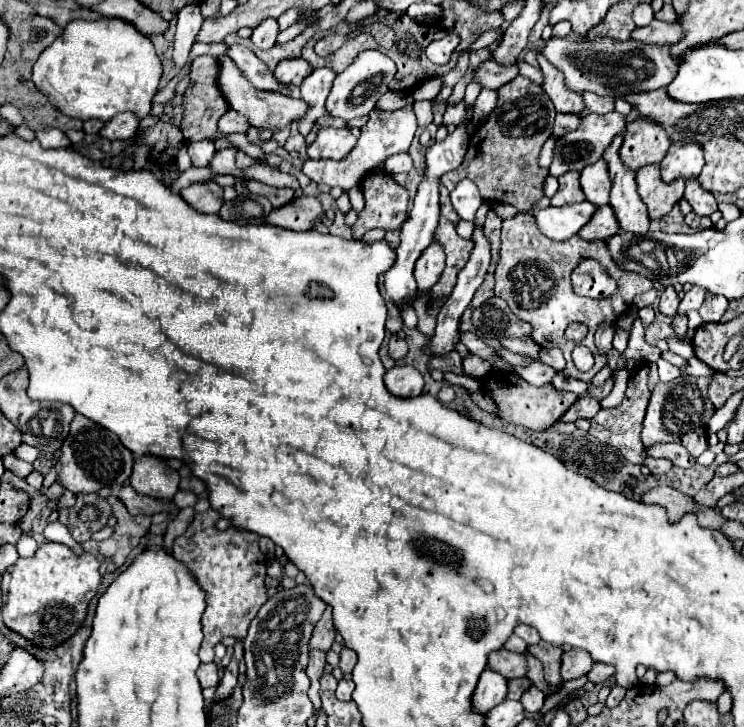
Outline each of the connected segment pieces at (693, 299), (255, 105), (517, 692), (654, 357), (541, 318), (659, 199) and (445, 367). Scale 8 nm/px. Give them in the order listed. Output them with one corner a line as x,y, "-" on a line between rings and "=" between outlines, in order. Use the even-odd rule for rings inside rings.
694,286
690,292
686,292
684,298
680,300
678,314
686,314
690,310
700,310
700,306
704,304
704,294
706,294
706,290
700,286
=
228,56
218,58
218,62
220,62
220,88
224,88
224,98
228,98
230,108
234,108
236,112
240,112
242,116
248,118
250,126
270,128
272,132
278,132
284,126
300,120
310,110
310,104
304,102
302,98
290,98
280,92
260,92
260,90
248,86
248,80
244,80
244,76
238,72
236,64
=
512,678
512,680
508,682
508,688
510,688
510,690
508,690
508,698
510,698
510,700
518,700
518,698
522,696
522,692
524,692
530,684
532,684
532,682
530,682
528,678
=
640,318
635,320
630,332
627,349
621,354
616,369
625,368
626,361
629,359
639,362
656,362
660,358
661,351
646,342
642,324
=
518,212
514,218
508,218
502,222
502,250
500,250
500,260
496,266
496,296
504,298
510,306
510,310
524,322
532,324
534,328
534,342
538,342
542,348
564,348
566,338
564,338
564,330
570,322
584,322
588,326
588,336
586,336
586,346
594,352
594,368
588,372
578,372
570,360
570,350
564,352
566,368
564,374
578,378
586,384
592,382
592,378
600,372
600,368
606,364
606,358
596,352
592,338
594,332
600,324
610,322
614,324
632,304
636,294
648,292
654,288
652,280
648,280
646,276
640,276
636,272
622,272
610,258
604,242
600,240
584,240
576,234
576,238
570,238
568,242
556,242
550,238
544,238
540,234
540,230
536,230
536,222
532,214
524,214
-
594,258
598,260
606,272
618,282
618,292
612,294
606,300
592,300
592,298
580,298
574,294
572,290
572,282
570,282
570,274
572,270
578,266
580,260
588,260
=
648,164
636,172
638,194
648,206
650,218
662,218
672,210
672,206
682,198
684,180
676,178
674,182
664,182
660,176
658,164
=
452,352
452,354
444,354
440,358
430,358
428,366
430,366
430,370
462,374
462,356
458,352

